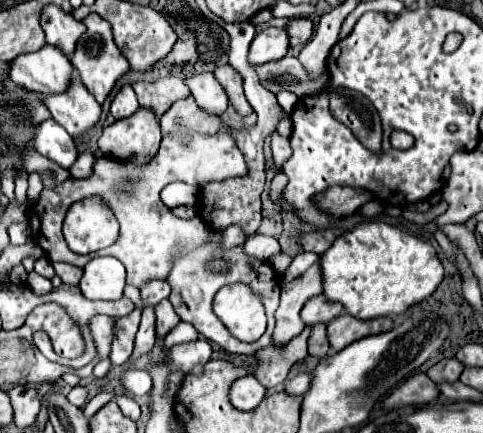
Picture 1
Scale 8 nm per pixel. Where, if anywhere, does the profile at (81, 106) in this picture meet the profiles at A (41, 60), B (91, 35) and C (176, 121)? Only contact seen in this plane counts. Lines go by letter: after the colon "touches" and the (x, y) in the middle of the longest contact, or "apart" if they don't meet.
A: touches (65, 90)
B: touches (86, 87)
C: apart

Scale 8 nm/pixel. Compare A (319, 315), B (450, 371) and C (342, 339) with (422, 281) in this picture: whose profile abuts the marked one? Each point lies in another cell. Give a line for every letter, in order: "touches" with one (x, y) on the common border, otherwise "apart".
A: touches (333, 301)
B: apart
C: touches (365, 320)

